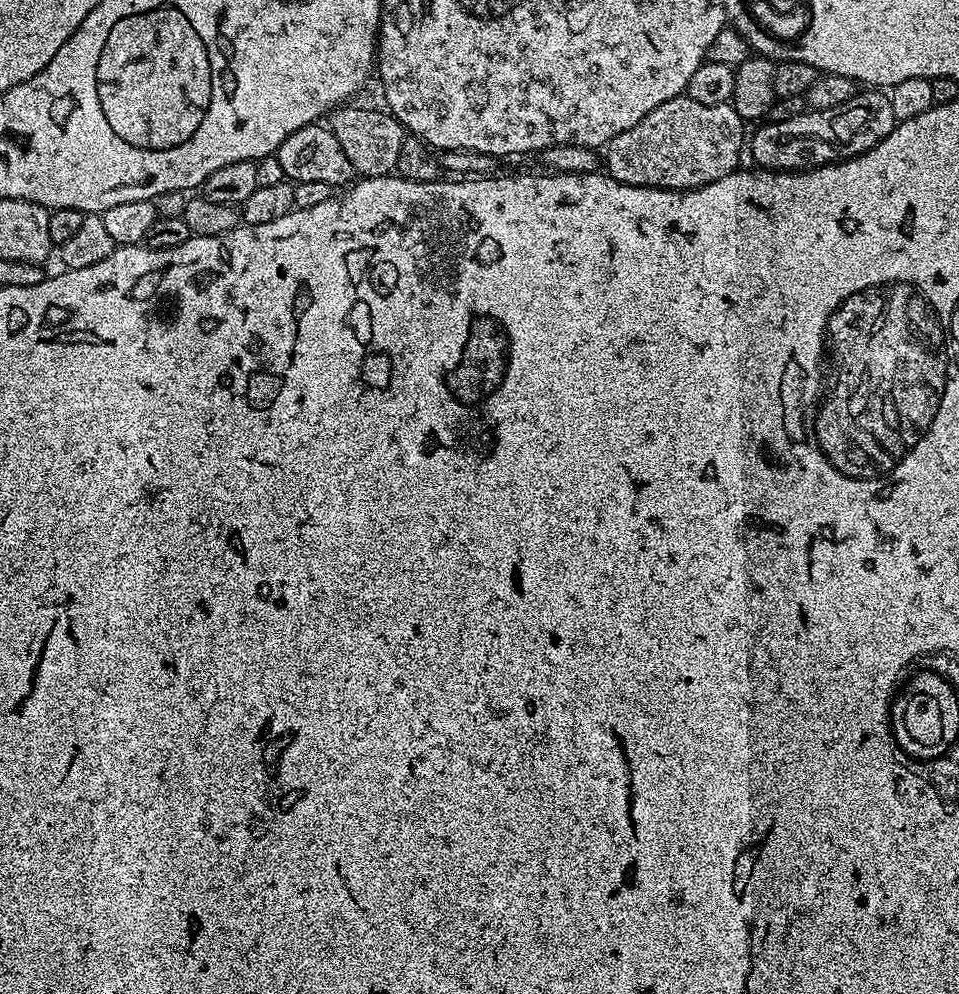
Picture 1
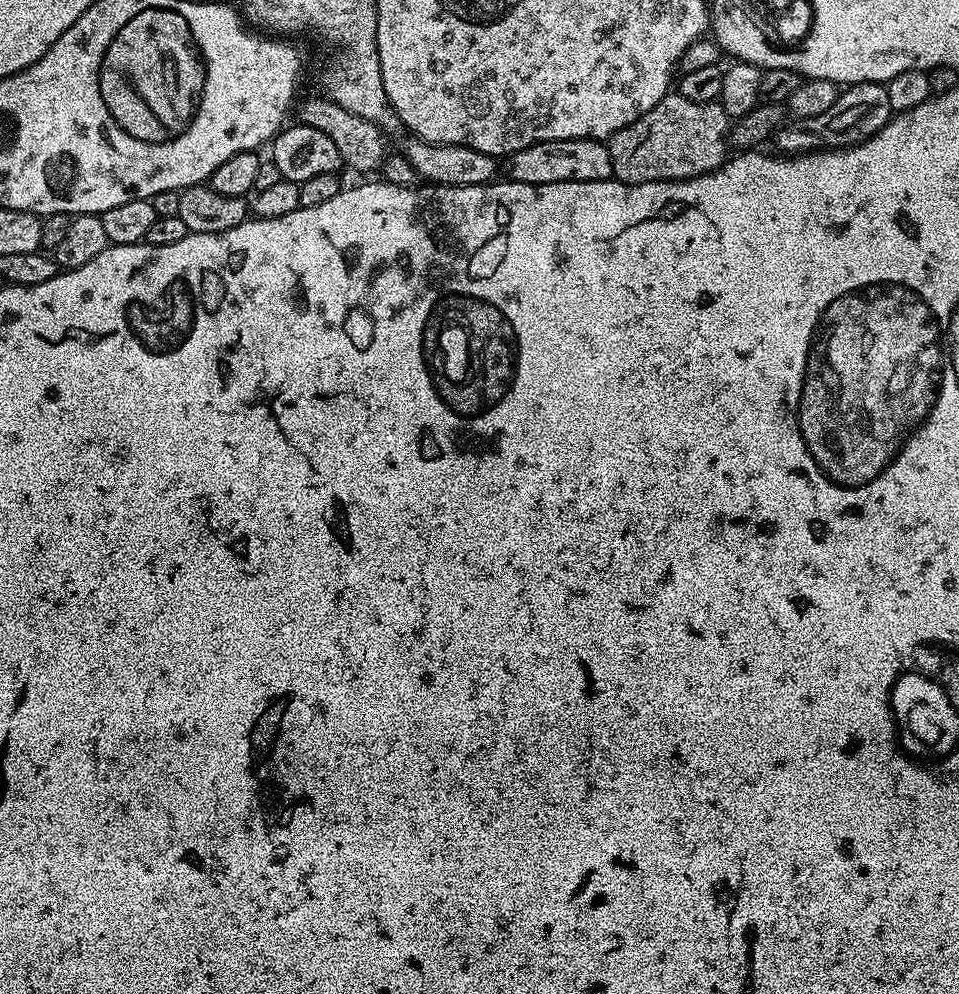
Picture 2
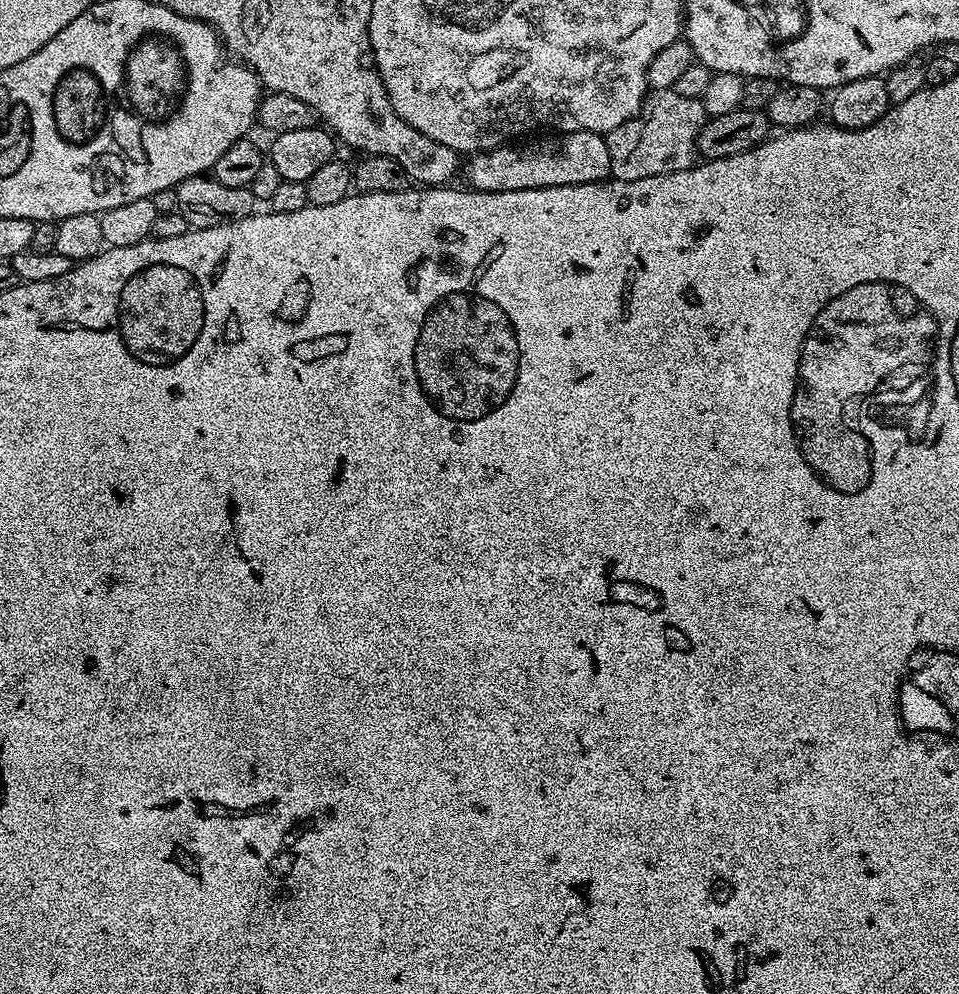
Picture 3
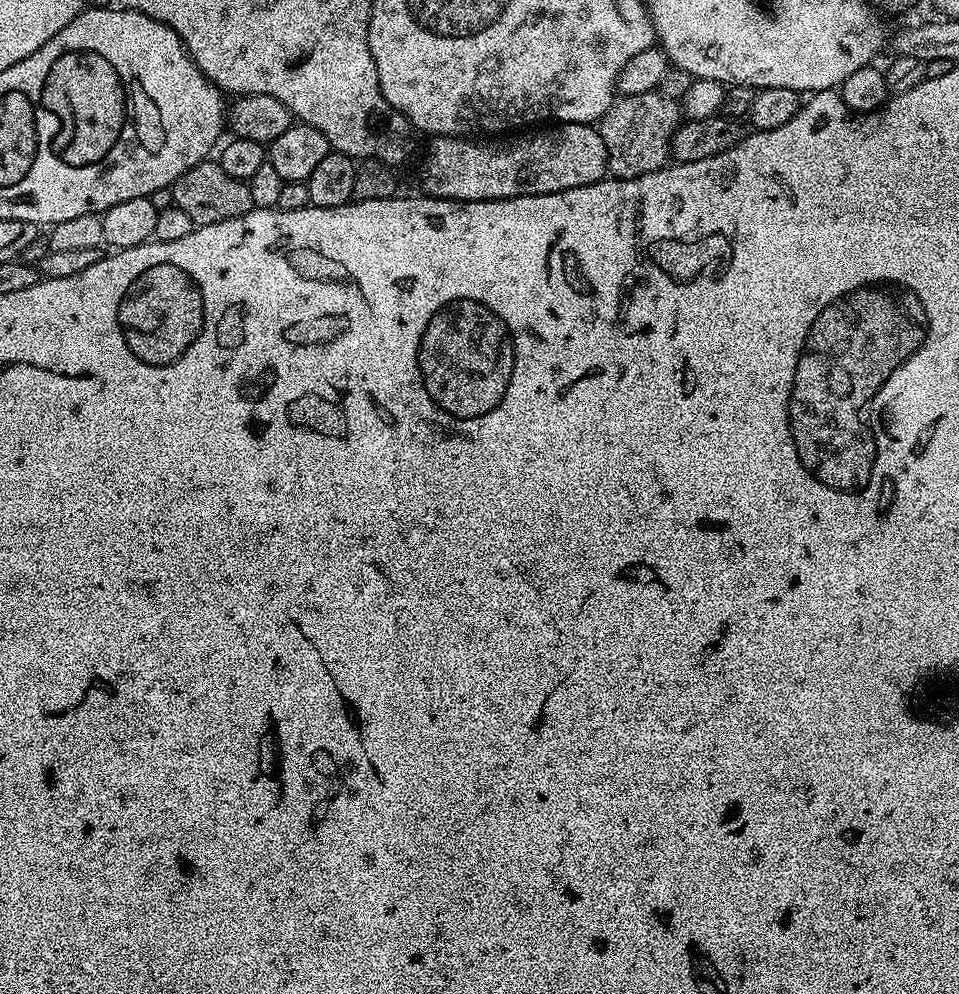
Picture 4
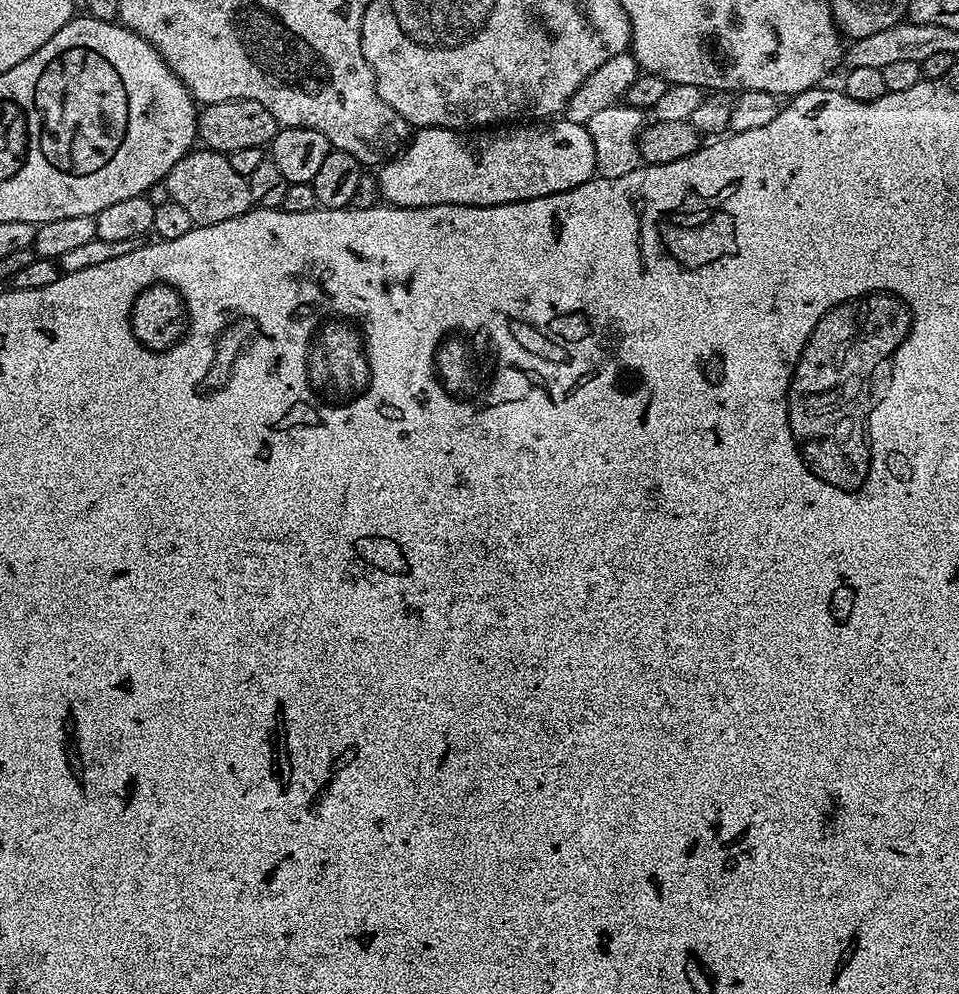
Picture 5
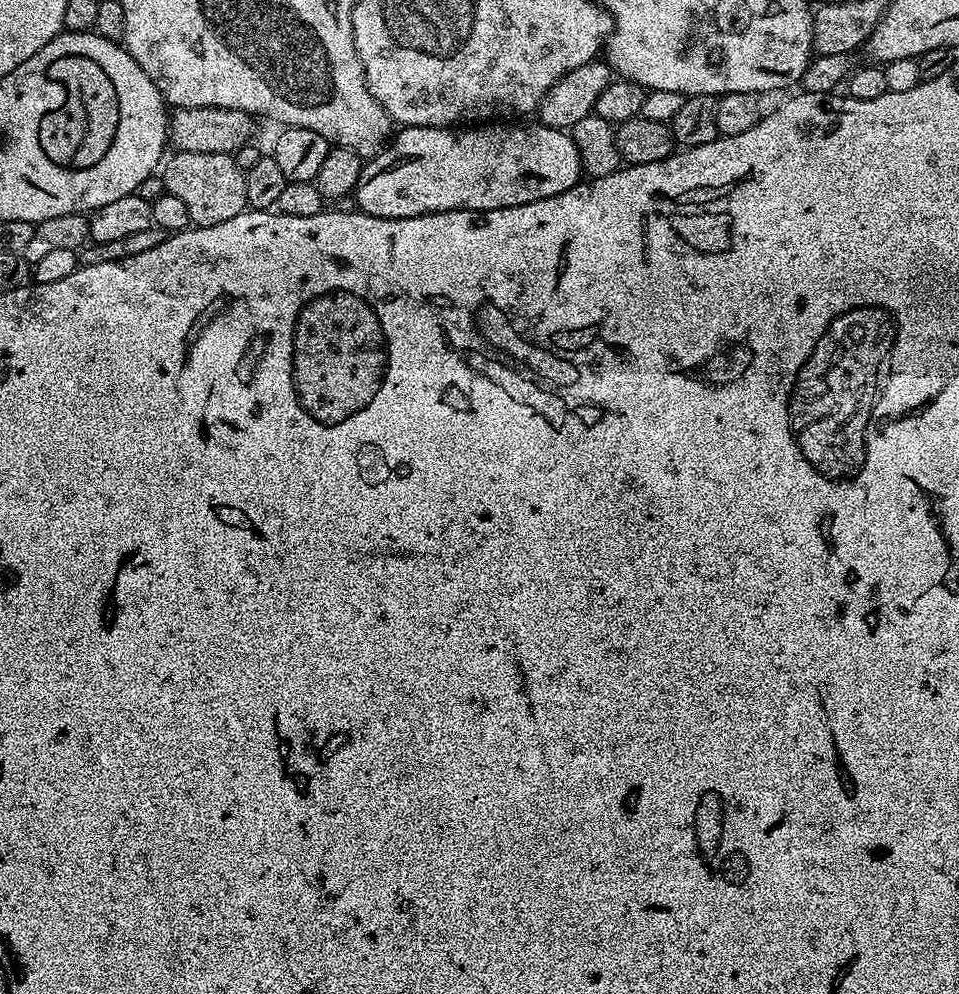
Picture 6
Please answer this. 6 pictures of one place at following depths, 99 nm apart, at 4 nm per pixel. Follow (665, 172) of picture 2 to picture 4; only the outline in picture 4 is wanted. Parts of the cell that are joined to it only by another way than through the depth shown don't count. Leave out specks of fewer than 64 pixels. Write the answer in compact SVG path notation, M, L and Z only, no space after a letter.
M661 92L621 95L603 118L598 121L602 142L606 142L608 171L613 177L629 180L653 172L669 163L672 135L682 123L677 101L666 98Z

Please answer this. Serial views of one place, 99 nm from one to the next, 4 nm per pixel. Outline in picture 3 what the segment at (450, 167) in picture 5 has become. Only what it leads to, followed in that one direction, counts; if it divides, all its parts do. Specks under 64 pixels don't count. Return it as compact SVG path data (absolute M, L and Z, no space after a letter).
M561 132L541 136L544 136L541 140L528 138L523 142L512 142L507 146L492 148L489 152L469 155L467 187L478 192L505 192L598 184L612 176L608 142L601 133Z

